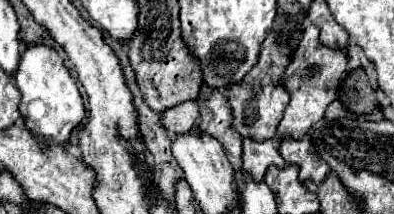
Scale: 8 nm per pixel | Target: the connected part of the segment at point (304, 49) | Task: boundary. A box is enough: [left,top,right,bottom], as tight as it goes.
[276,24,348,142]

